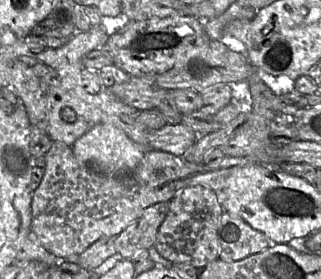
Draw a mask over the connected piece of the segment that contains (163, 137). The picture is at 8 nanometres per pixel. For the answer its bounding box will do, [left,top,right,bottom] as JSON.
[148,124,197,156]

